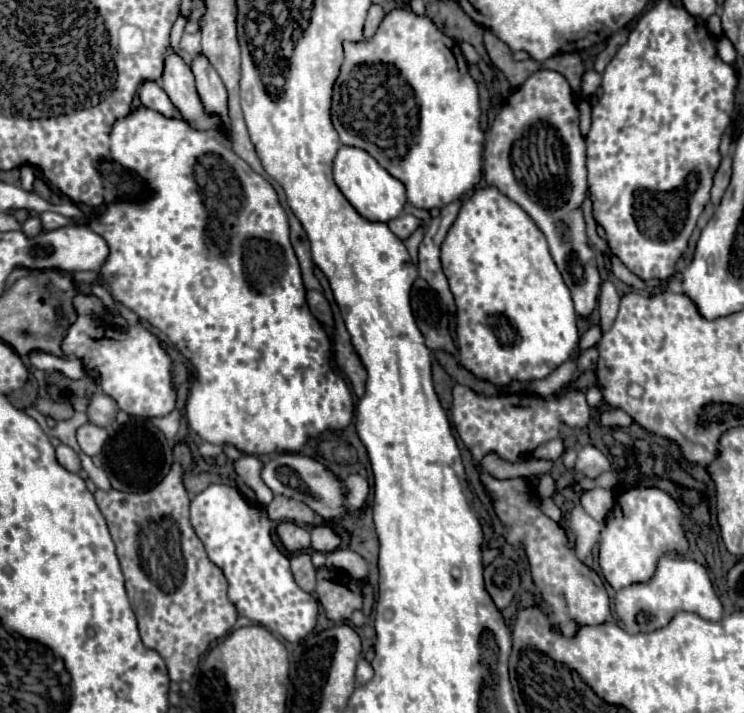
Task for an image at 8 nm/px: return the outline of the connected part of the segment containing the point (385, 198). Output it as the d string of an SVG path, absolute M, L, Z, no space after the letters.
M341 146L333 162L333 176L343 196L369 222L389 222L391 218L403 212L403 206L407 202L403 182L393 178L385 168L381 168L379 162L365 150L353 146Z

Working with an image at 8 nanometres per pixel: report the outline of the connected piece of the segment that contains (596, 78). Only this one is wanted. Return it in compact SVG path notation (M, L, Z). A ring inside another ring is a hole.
M595 70L585 72L585 76L583 76L583 80L581 80L581 88L583 88L583 94L585 94L587 100L595 94L595 90L597 90L599 86L601 86L601 74L595 72Z

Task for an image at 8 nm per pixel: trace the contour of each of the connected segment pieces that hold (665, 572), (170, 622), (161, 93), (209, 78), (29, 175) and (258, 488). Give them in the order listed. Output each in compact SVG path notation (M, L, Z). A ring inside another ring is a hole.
M661 556L649 582L631 584L619 590L615 596L615 612L629 634L655 632L669 624L669 620L683 610L695 612L705 620L719 620L723 616L721 602L713 590L707 570L699 562L681 556Z
M185 444L175 446L175 464L153 490L141 494L95 492L97 506L117 546L141 640L147 648L161 654L173 682L191 680L201 654L213 640L225 636L237 620L237 610L227 598L227 578L209 560L203 542L189 522L189 496L181 484L183 468L179 462L193 462Z
M143 82L143 86L139 88L139 100L143 106L153 108L165 116L177 116L175 106L171 106L171 100L167 98L165 90L159 86L159 82Z
M205 56L195 58L191 64L191 70L197 82L197 94L203 102L203 108L207 110L207 114L215 114L219 118L221 122L219 132L229 142L233 134L231 134L231 118L229 118L229 106L227 106L227 90L221 78L217 76L217 72L213 70L213 66Z
M31 166L20 167L20 183L23 190L33 190L33 182L35 180L34 168Z
M239 456L237 460L233 460L233 468L235 472L243 478L243 482L255 492L257 502L267 506L273 500L273 492L267 488L267 484L261 480L261 466L263 462L257 456Z

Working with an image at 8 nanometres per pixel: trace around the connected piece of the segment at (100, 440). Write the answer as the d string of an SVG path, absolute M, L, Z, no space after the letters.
M87 422L87 424L77 428L77 442L87 456L99 454L105 440L107 440L107 430L101 428L101 426L95 426L95 424Z

